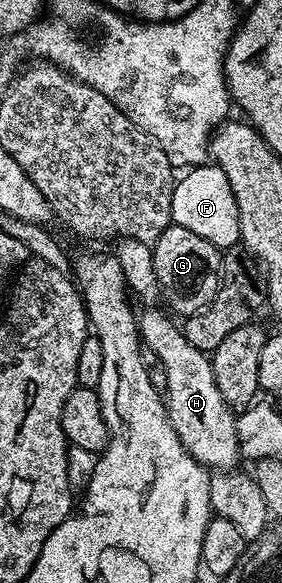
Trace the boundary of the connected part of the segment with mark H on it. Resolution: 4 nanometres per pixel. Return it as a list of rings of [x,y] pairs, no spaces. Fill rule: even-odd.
[[[158,307],[141,310],[138,332],[141,344],[149,352],[150,349],[154,352],[155,359],[166,372],[164,400],[172,427],[184,447],[200,464],[214,471],[229,470],[239,464],[237,461],[240,458],[235,410],[224,403],[224,395],[220,395],[220,387],[216,387],[216,375],[212,375],[210,357],[188,343],[173,316],[165,317],[154,308]]]

